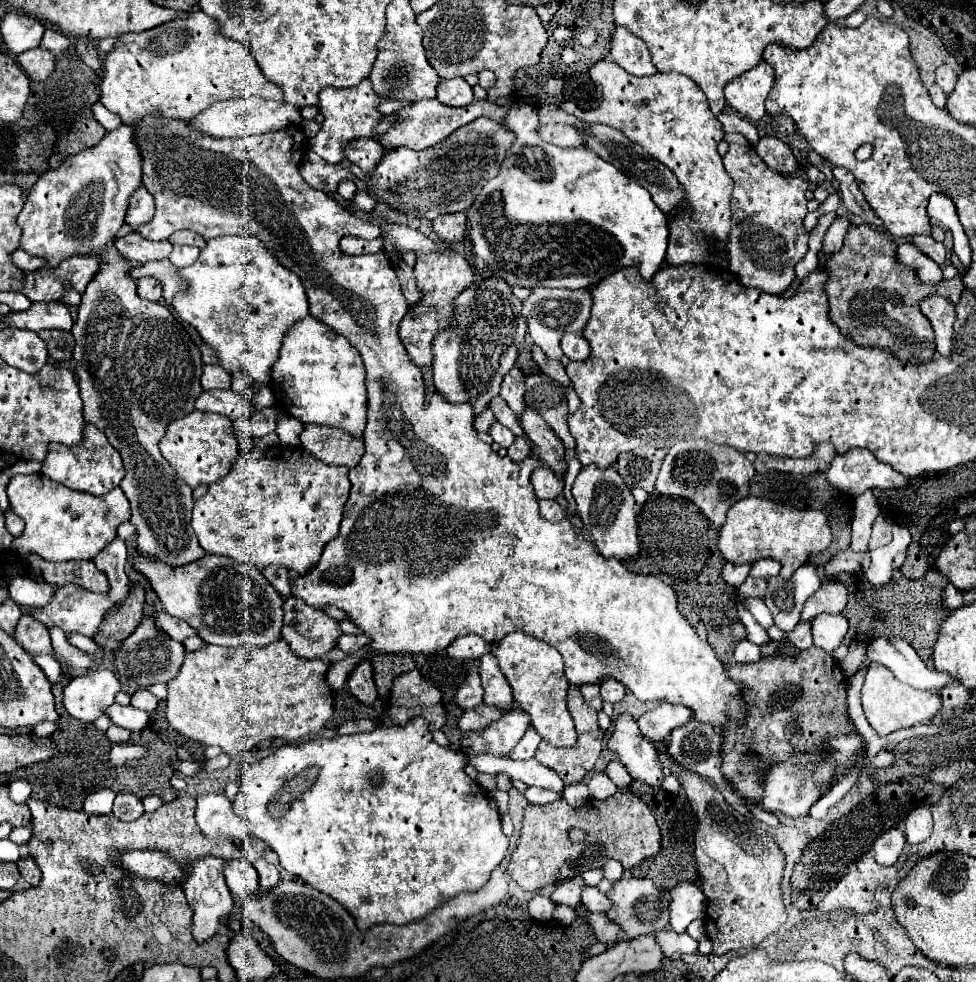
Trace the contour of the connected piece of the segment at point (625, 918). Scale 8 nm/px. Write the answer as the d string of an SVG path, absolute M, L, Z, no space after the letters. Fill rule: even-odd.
M621 878L613 884L613 888L607 892L607 898L613 902L613 906L607 910L607 918L621 926L621 930L627 934L627 938L637 938L643 934L655 934L663 930L669 924L669 916L665 910L665 902L657 886L647 878Z

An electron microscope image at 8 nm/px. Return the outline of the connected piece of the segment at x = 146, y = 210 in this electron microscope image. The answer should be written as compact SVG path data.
M139 186L137 192L131 194L129 198L129 210L125 216L125 224L131 226L131 230L137 230L139 226L147 224L153 218L153 212L155 212L155 206L153 206L151 194L143 186Z

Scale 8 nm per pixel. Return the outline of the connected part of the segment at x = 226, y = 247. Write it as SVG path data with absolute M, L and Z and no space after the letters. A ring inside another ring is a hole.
M249 234L219 236L209 240L207 246L201 250L197 262L179 272L181 278L189 284L189 290L175 296L173 308L177 310L177 314L185 322L195 326L201 338L211 348L215 348L221 366L229 374L233 374L235 370L247 370L257 384L269 384L271 368L277 360L281 338L285 336L291 324L309 314L309 302L299 276L283 268L265 248L265 244Z

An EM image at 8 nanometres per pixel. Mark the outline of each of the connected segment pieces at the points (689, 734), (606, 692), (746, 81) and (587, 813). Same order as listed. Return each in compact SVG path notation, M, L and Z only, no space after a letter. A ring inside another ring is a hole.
M685 724L671 732L667 742L669 756L687 770L711 780L715 786L729 786L721 774L721 742L723 738L709 724Z
M611 678L603 680L599 686L601 686L601 696L603 696L603 700L607 700L607 702L611 702L611 704L621 702L623 696L627 694L627 690L623 688L623 684L619 684L617 680L611 680Z
M761 60L749 72L737 76L725 86L725 100L749 120L761 120L765 116L765 100L773 88L775 70Z
M617 792L617 794L613 794L607 800L599 800L599 802L589 800L581 808L573 808L573 806L569 806L561 798L557 802L545 804L545 806L527 806L525 808L523 828L521 828L521 840L519 840L517 848L513 850L513 856L511 856L509 876L523 890L535 892L535 890L539 890L539 888L543 888L547 884L553 884L553 882L559 882L559 880L565 880L565 878L579 876L579 874L583 874L587 870L593 870L593 868L603 868L603 864L607 860L611 860L611 858L619 860L625 870L631 870L641 860L645 860L649 856L655 856L659 852L659 848L661 848L661 834L659 834L655 816L649 810L649 806L641 798L637 798L635 794L631 794L631 792L621 794L621 792ZM571 828L581 828L587 834L585 836L585 842L573 842L569 838L569 830Z

